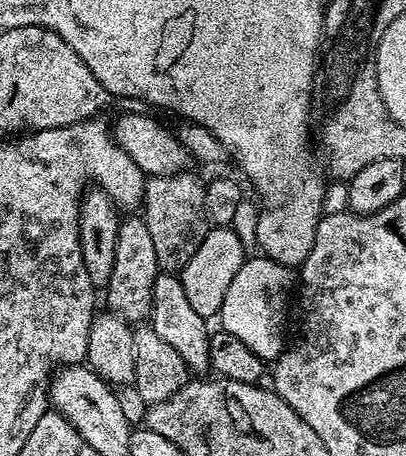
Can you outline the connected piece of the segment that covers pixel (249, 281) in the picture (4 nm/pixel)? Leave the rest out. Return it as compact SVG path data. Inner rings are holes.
M258 254L258 257L247 258L236 273L236 278L228 285L228 294L224 294L226 307L224 315L221 317L221 331L232 334L252 350L263 362L273 362L277 360L283 348L288 343L286 336L286 295L290 292L290 272L291 269L285 264L278 264L275 260L267 258L265 255Z

